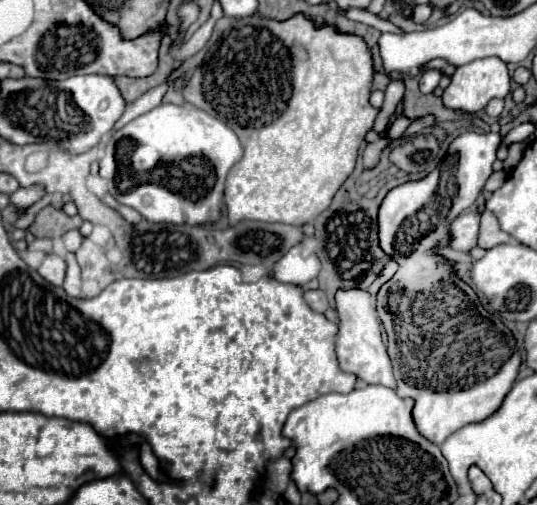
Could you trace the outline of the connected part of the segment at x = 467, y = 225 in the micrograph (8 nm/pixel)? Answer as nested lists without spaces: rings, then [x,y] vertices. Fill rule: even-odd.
[[[473,209],[469,213],[459,215],[453,221],[453,243],[449,243],[449,247],[455,251],[475,249],[479,237],[479,225],[481,225],[481,211]]]

